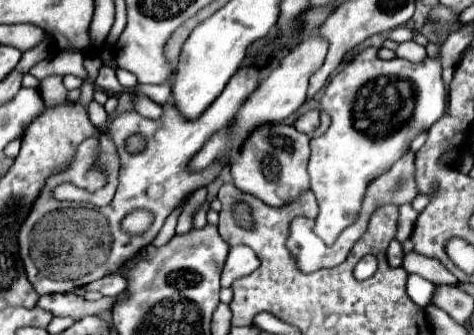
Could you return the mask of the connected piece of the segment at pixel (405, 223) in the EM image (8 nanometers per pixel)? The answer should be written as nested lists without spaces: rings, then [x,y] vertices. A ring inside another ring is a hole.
[[[402,204],[402,206],[400,206],[400,230],[398,230],[396,240],[404,242],[404,240],[408,240],[408,238],[412,236],[416,218],[418,218],[418,212],[416,212],[410,204]]]

